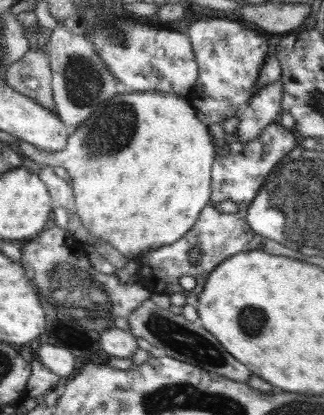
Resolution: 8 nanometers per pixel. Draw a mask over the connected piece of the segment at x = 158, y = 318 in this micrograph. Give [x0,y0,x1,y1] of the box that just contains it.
[126,299,250,382]

